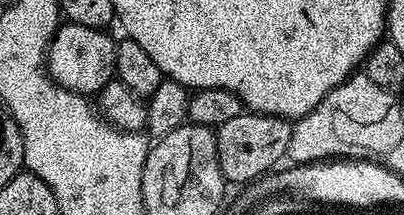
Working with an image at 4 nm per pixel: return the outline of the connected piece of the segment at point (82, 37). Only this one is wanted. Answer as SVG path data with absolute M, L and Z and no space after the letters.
M69 22L59 23L56 34L54 35L54 40L50 44L50 50L46 53L46 71L49 72L51 80L53 80L54 83L59 84L60 86L64 86L68 90L72 90L73 92L79 92L81 96L85 96L87 98L93 97L98 91L100 91L100 89L102 89L102 87L106 85L108 81L115 79L116 76L114 67L116 66L116 50L118 49L118 45L116 43L115 37L110 37L110 34L111 33L105 28L80 26L79 24L72 24Z

